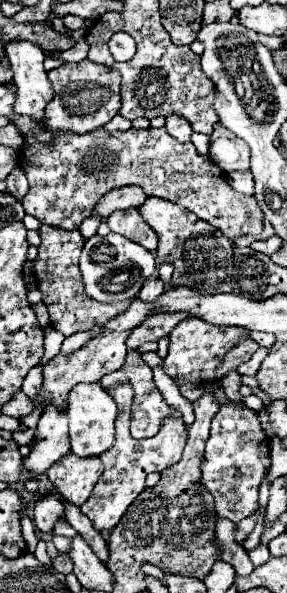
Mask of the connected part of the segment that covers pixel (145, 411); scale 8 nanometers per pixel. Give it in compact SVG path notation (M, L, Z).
M128 350L128 356L126 356L126 362L120 370L112 372L112 374L106 374L100 381L101 386L105 390L110 390L114 384L118 382L126 382L134 388L134 402L132 402L132 436L135 439L149 438L157 434L162 424L164 424L164 418L166 416L172 416L174 408L170 408L162 394L158 392L156 384L154 384L154 378L152 378L152 368L142 360L140 352L138 350Z

